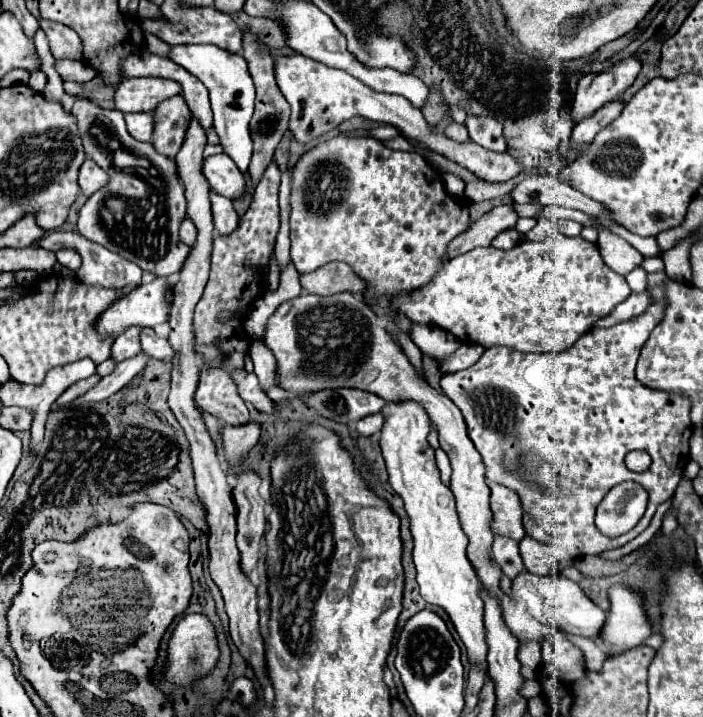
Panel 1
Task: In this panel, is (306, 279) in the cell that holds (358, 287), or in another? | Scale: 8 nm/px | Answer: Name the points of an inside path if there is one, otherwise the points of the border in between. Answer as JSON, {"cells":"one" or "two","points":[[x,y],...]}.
{"cells":"one","points":[[332,274]]}

